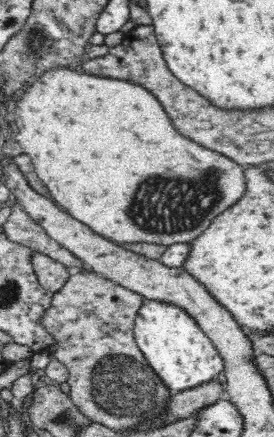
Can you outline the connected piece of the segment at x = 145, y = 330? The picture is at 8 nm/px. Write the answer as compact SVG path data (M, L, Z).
M145 299L138 310L134 323L136 344L173 395L207 383L224 370L222 357L215 344L206 337L197 321L185 312L185 308Z

